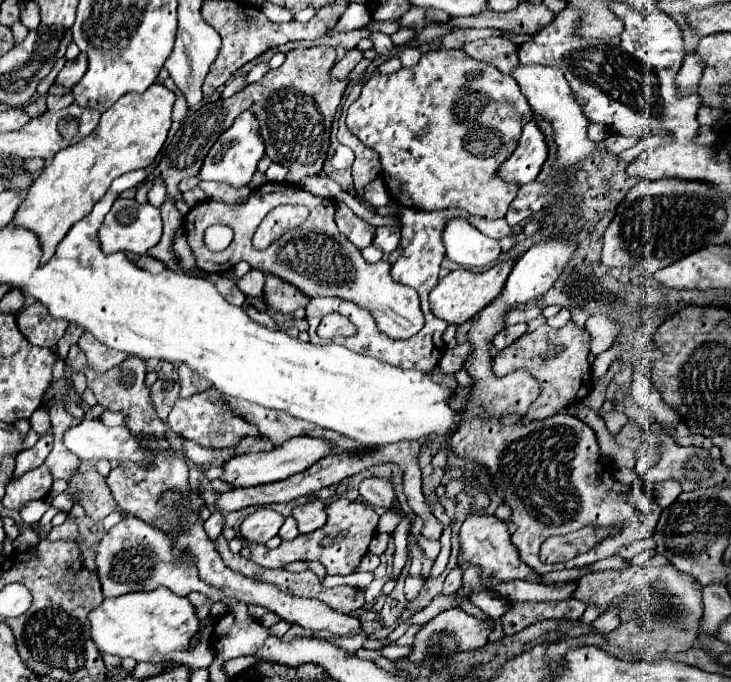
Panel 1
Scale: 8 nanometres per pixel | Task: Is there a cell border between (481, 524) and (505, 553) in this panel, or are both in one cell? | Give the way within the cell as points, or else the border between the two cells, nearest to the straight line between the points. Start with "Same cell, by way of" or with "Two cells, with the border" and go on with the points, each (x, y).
Same cell, by way of (502, 546)

